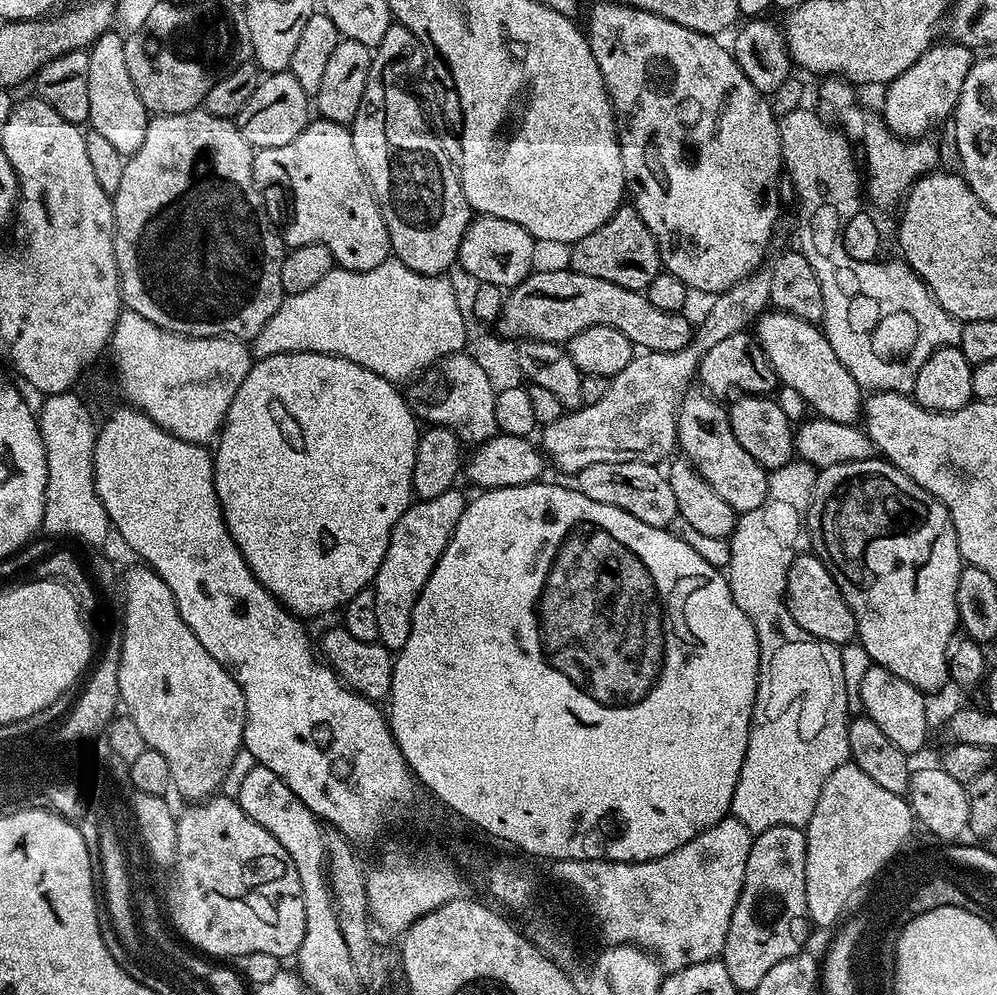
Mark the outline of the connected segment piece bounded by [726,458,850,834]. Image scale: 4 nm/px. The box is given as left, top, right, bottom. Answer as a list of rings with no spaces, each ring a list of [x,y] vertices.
[[[795,459],[786,466],[773,469],[768,475],[768,488],[766,498],[762,505],[755,510],[743,512],[737,517],[736,528],[733,530],[728,545],[730,546],[730,562],[726,569],[730,594],[734,594],[734,602],[738,602],[738,610],[750,618],[754,626],[754,634],[758,638],[758,650],[760,651],[760,677],[756,687],[756,705],[752,707],[752,729],[748,735],[748,745],[746,746],[746,758],[742,762],[742,770],[738,778],[738,786],[734,790],[734,798],[730,809],[731,815],[735,816],[746,830],[754,834],[759,834],[770,830],[774,826],[794,826],[804,828],[810,822],[810,814],[814,814],[814,806],[818,806],[818,794],[822,794],[822,786],[826,786],[826,778],[838,770],[838,766],[849,763],[850,742],[848,741],[848,680],[844,677],[844,660],[840,657],[841,649],[835,644],[826,642],[822,638],[814,638],[814,634],[806,634],[788,609],[786,582],[788,581],[788,571],[794,562],[794,558],[801,555],[809,547],[808,526],[806,523],[809,506],[812,504],[814,486],[817,484],[819,471],[812,464],[802,459]]]

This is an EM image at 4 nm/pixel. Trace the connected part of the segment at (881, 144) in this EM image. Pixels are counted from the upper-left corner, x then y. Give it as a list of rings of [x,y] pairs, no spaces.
[[[883,119],[868,120],[864,124],[864,160],[868,163],[866,172],[866,196],[873,200],[880,208],[895,209],[901,203],[902,197],[908,189],[922,176],[937,167],[936,159],[940,152],[932,138],[917,138],[905,140],[902,136],[895,136],[884,125]]]

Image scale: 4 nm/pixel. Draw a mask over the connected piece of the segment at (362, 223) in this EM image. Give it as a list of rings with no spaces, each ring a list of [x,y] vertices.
[[[320,118],[309,123],[308,127],[302,130],[302,134],[298,134],[298,138],[294,138],[294,142],[286,142],[286,146],[270,146],[269,148],[255,149],[252,157],[252,169],[254,170],[254,178],[257,185],[277,184],[280,188],[288,191],[288,200],[292,203],[292,213],[288,216],[288,225],[282,228],[284,243],[288,248],[297,248],[298,246],[306,246],[307,244],[321,244],[326,246],[326,250],[330,250],[333,261],[339,267],[350,270],[351,272],[365,272],[366,270],[374,270],[374,266],[382,266],[382,262],[389,259],[392,247],[390,246],[390,238],[386,230],[386,222],[382,218],[382,210],[378,206],[378,202],[372,193],[372,187],[368,185],[366,174],[362,170],[362,166],[358,162],[358,154],[354,154],[354,142],[352,141],[352,133],[347,127],[338,122],[330,122],[329,120]]]

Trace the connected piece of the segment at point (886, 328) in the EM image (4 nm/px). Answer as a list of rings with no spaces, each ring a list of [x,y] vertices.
[[[802,106],[790,114],[779,117],[780,158],[786,175],[796,187],[796,199],[800,206],[800,244],[806,262],[814,266],[814,274],[822,286],[824,319],[822,331],[830,342],[838,362],[854,374],[861,389],[872,392],[911,393],[918,378],[918,370],[934,350],[945,346],[956,346],[960,342],[961,321],[956,320],[933,298],[920,277],[907,264],[897,263],[897,268],[880,264],[876,260],[858,262],[846,254],[844,231],[846,222],[861,211],[862,176],[856,173],[856,164],[852,161],[852,144],[836,128],[831,128],[819,111],[811,112],[808,106]]]

